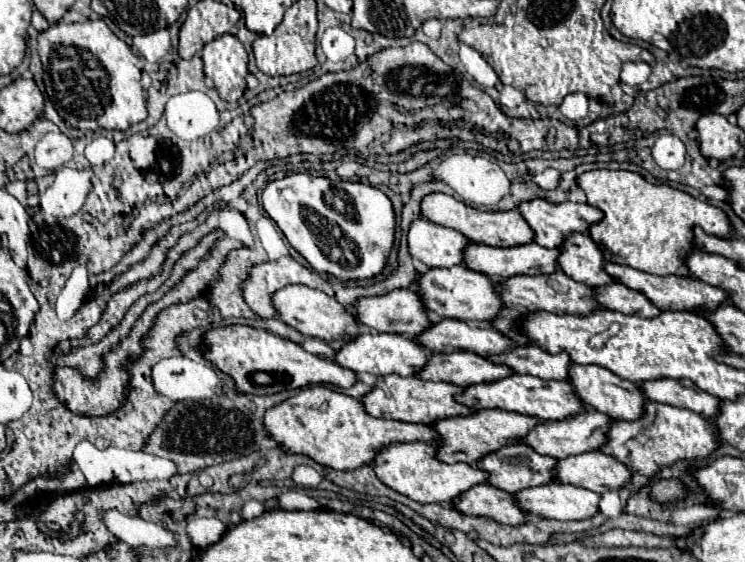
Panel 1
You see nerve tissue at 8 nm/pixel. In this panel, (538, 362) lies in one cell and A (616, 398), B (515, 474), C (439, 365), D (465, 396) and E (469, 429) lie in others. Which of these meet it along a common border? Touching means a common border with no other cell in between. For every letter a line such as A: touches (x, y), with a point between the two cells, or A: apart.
A: touches (569, 372)
B: apart
C: touches (499, 363)
D: touches (539, 377)
E: apart

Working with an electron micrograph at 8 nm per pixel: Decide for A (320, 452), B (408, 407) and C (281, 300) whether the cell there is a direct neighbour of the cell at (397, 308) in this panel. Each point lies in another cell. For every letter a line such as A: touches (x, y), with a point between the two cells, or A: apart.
A: apart
B: apart
C: touches (356, 318)

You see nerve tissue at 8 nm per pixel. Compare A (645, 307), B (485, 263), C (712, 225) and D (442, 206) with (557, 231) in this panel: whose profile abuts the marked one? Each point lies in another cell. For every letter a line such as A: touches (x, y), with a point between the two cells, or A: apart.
A: apart
B: touches (544, 245)
C: touches (597, 209)
D: touches (526, 222)

